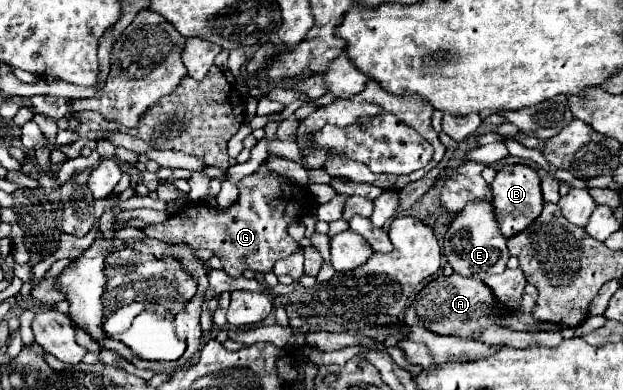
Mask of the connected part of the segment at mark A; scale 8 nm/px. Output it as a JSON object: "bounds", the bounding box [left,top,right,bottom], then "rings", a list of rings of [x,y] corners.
{"bounds":[405,274,541,340],"rings":[[[441,274],[435,280],[427,282],[417,292],[415,300],[405,310],[405,324],[409,324],[409,326],[423,326],[423,328],[429,328],[435,334],[451,334],[451,336],[473,338],[475,340],[475,336],[479,336],[481,330],[485,330],[489,324],[503,324],[503,326],[509,326],[513,330],[529,330],[531,326],[539,326],[541,322],[537,322],[531,316],[535,300],[537,300],[537,290],[533,290],[533,286],[529,284],[525,288],[521,312],[515,314],[515,318],[511,318],[511,316],[505,318],[505,316],[499,314],[501,308],[495,302],[493,292],[483,282],[465,278],[461,274],[451,274],[451,276],[443,276]]]}

